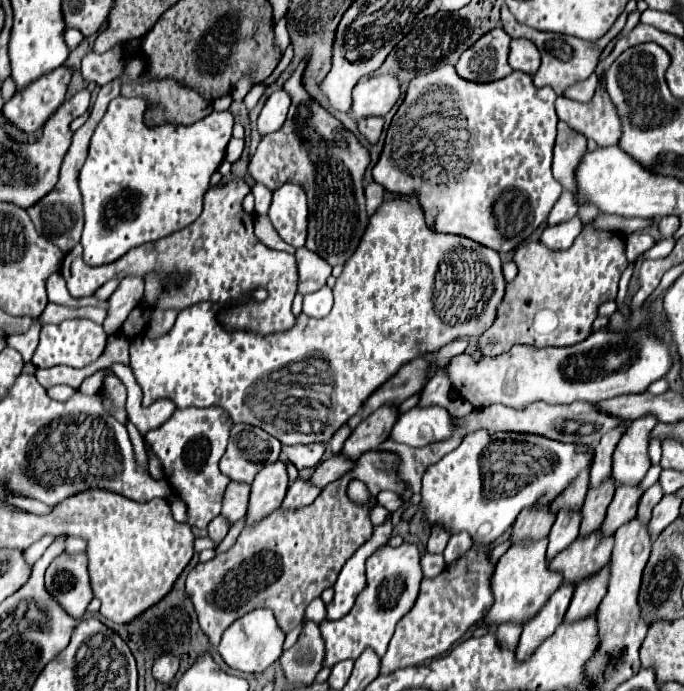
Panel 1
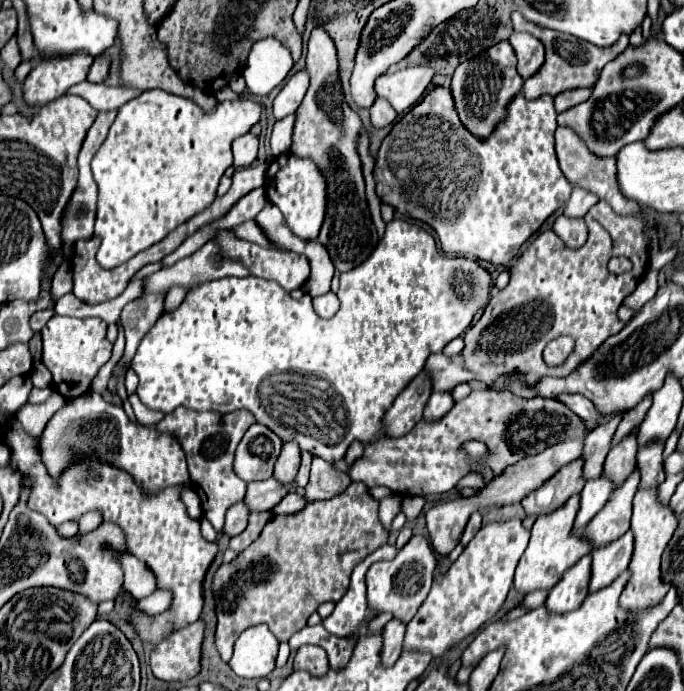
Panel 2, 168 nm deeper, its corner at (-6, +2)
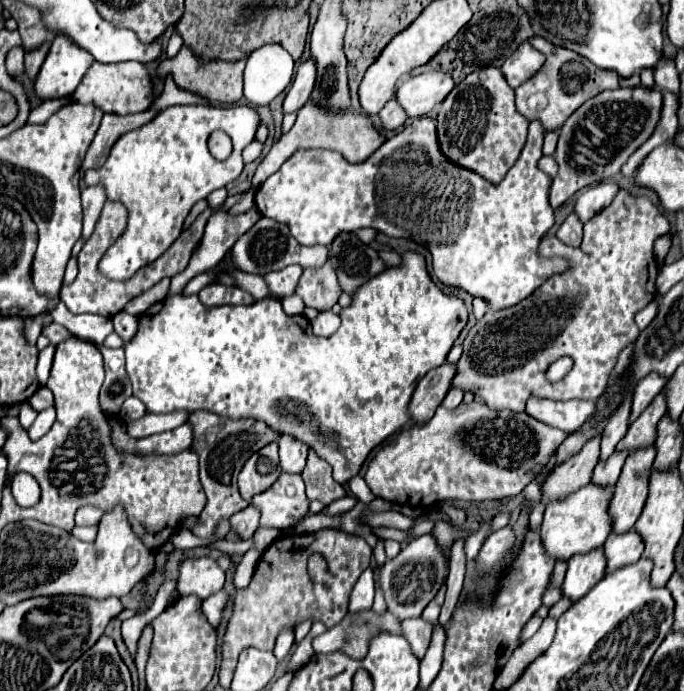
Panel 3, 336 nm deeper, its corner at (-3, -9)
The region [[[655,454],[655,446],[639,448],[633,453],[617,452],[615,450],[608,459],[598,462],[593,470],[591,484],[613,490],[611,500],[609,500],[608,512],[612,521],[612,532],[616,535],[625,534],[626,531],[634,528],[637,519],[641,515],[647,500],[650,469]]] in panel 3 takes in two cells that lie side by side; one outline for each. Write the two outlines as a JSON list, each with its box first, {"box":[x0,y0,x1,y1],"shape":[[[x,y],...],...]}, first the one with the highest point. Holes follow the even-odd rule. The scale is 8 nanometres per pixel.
[{"box":[608,446,655,534],"shape":[[[655,446],[629,453],[614,487],[608,512],[612,532],[625,534],[634,528],[648,495],[650,469],[655,459]]]},{"box":[591,450,629,490],"shape":[[[615,450],[608,459],[598,462],[592,473],[591,484],[614,490],[628,455],[629,452]]]}]

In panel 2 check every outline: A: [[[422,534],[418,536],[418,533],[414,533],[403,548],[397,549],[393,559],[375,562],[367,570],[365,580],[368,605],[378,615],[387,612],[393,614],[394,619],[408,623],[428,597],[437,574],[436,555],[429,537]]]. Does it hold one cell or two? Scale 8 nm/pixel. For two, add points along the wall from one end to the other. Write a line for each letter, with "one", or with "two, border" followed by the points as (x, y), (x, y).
A: one

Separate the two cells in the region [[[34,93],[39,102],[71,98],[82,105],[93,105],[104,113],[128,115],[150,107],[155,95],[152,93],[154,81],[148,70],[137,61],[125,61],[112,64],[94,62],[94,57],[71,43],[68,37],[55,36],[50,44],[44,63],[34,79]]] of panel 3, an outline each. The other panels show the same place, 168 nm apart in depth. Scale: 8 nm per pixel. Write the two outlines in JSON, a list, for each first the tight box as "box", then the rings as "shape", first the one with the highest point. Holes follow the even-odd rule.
[{"box":[34,36,94,101],"shape":[[[55,36],[34,79],[37,101],[71,98],[93,62],[94,57],[76,47],[68,37]]]},{"box":[71,61,155,115],"shape":[[[125,61],[112,64],[93,62],[81,83],[75,89],[71,101],[82,105],[93,105],[104,113],[128,115],[150,107],[155,95],[152,93],[154,81],[150,78],[148,70],[137,61]]]}]

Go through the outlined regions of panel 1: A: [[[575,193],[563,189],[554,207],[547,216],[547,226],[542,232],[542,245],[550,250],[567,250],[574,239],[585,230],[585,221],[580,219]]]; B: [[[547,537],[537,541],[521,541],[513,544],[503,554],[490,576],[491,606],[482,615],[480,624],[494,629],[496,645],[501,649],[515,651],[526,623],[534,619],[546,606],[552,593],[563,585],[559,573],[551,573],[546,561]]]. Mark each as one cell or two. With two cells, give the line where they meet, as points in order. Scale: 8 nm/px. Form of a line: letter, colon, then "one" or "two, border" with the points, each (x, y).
A: two, border (578, 215), (556, 225), (547, 226)
B: two, border (522, 627), (518, 624), (507, 622), (493, 628)

